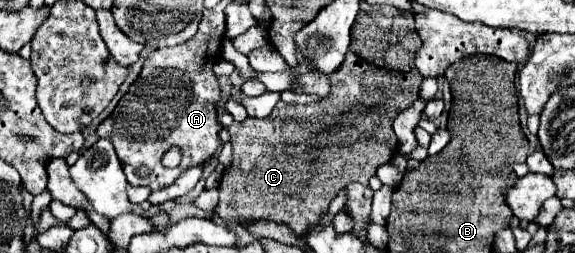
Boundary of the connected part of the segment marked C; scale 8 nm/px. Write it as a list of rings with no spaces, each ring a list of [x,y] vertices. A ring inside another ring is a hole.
[[[349,51],[345,55],[343,67],[327,77],[331,83],[335,83],[335,91],[329,91],[329,95],[321,101],[313,101],[307,105],[279,101],[273,113],[265,119],[247,117],[241,123],[233,121],[233,125],[229,125],[233,161],[221,179],[219,203],[215,207],[215,215],[219,215],[225,223],[243,225],[261,219],[279,219],[279,223],[289,225],[297,237],[303,237],[303,231],[307,231],[307,223],[319,221],[319,215],[327,211],[339,189],[343,189],[351,181],[367,185],[367,181],[375,175],[375,169],[395,157],[399,141],[391,125],[393,119],[401,111],[409,109],[411,103],[417,99],[423,81],[419,71],[387,71],[359,59],[355,53]],[[349,101],[357,101],[357,117],[351,113],[345,115]]]

